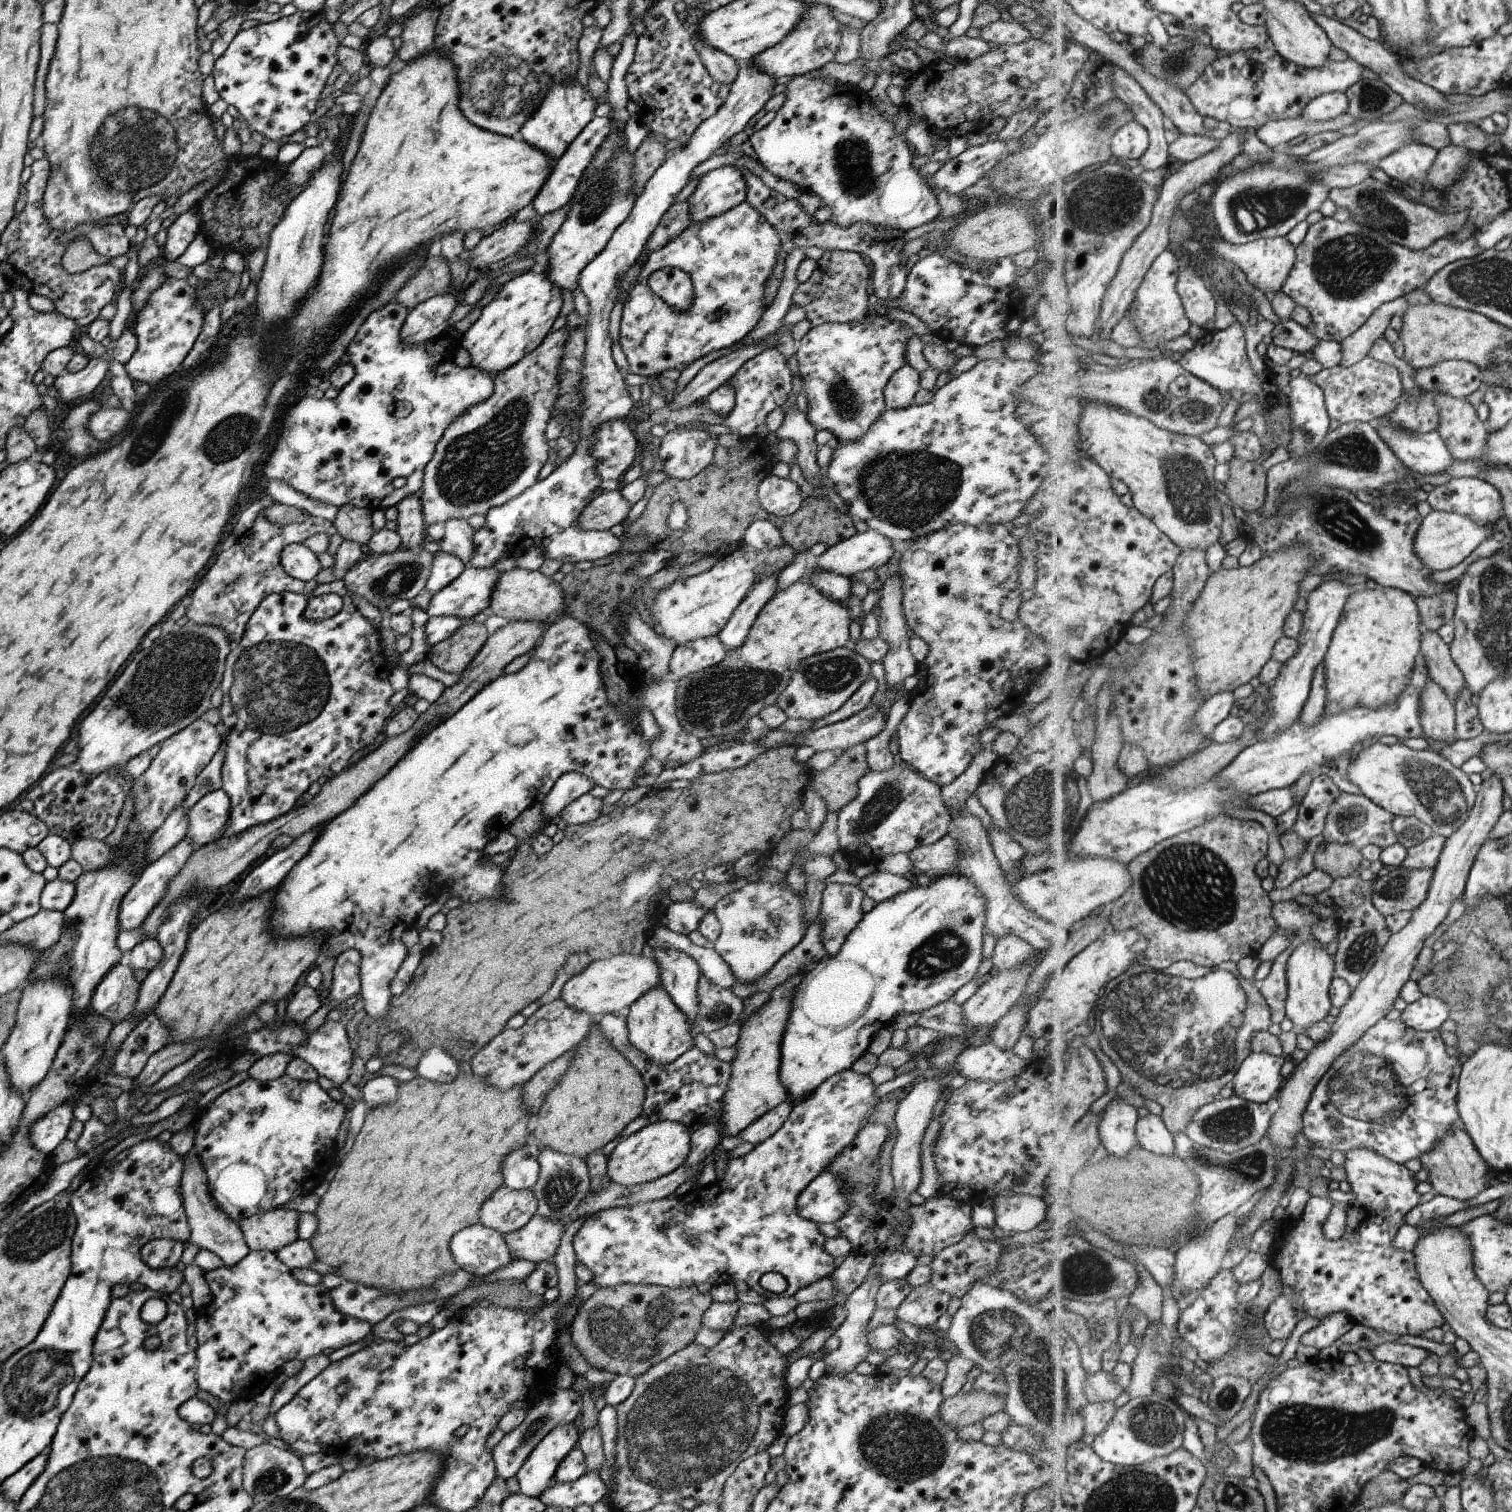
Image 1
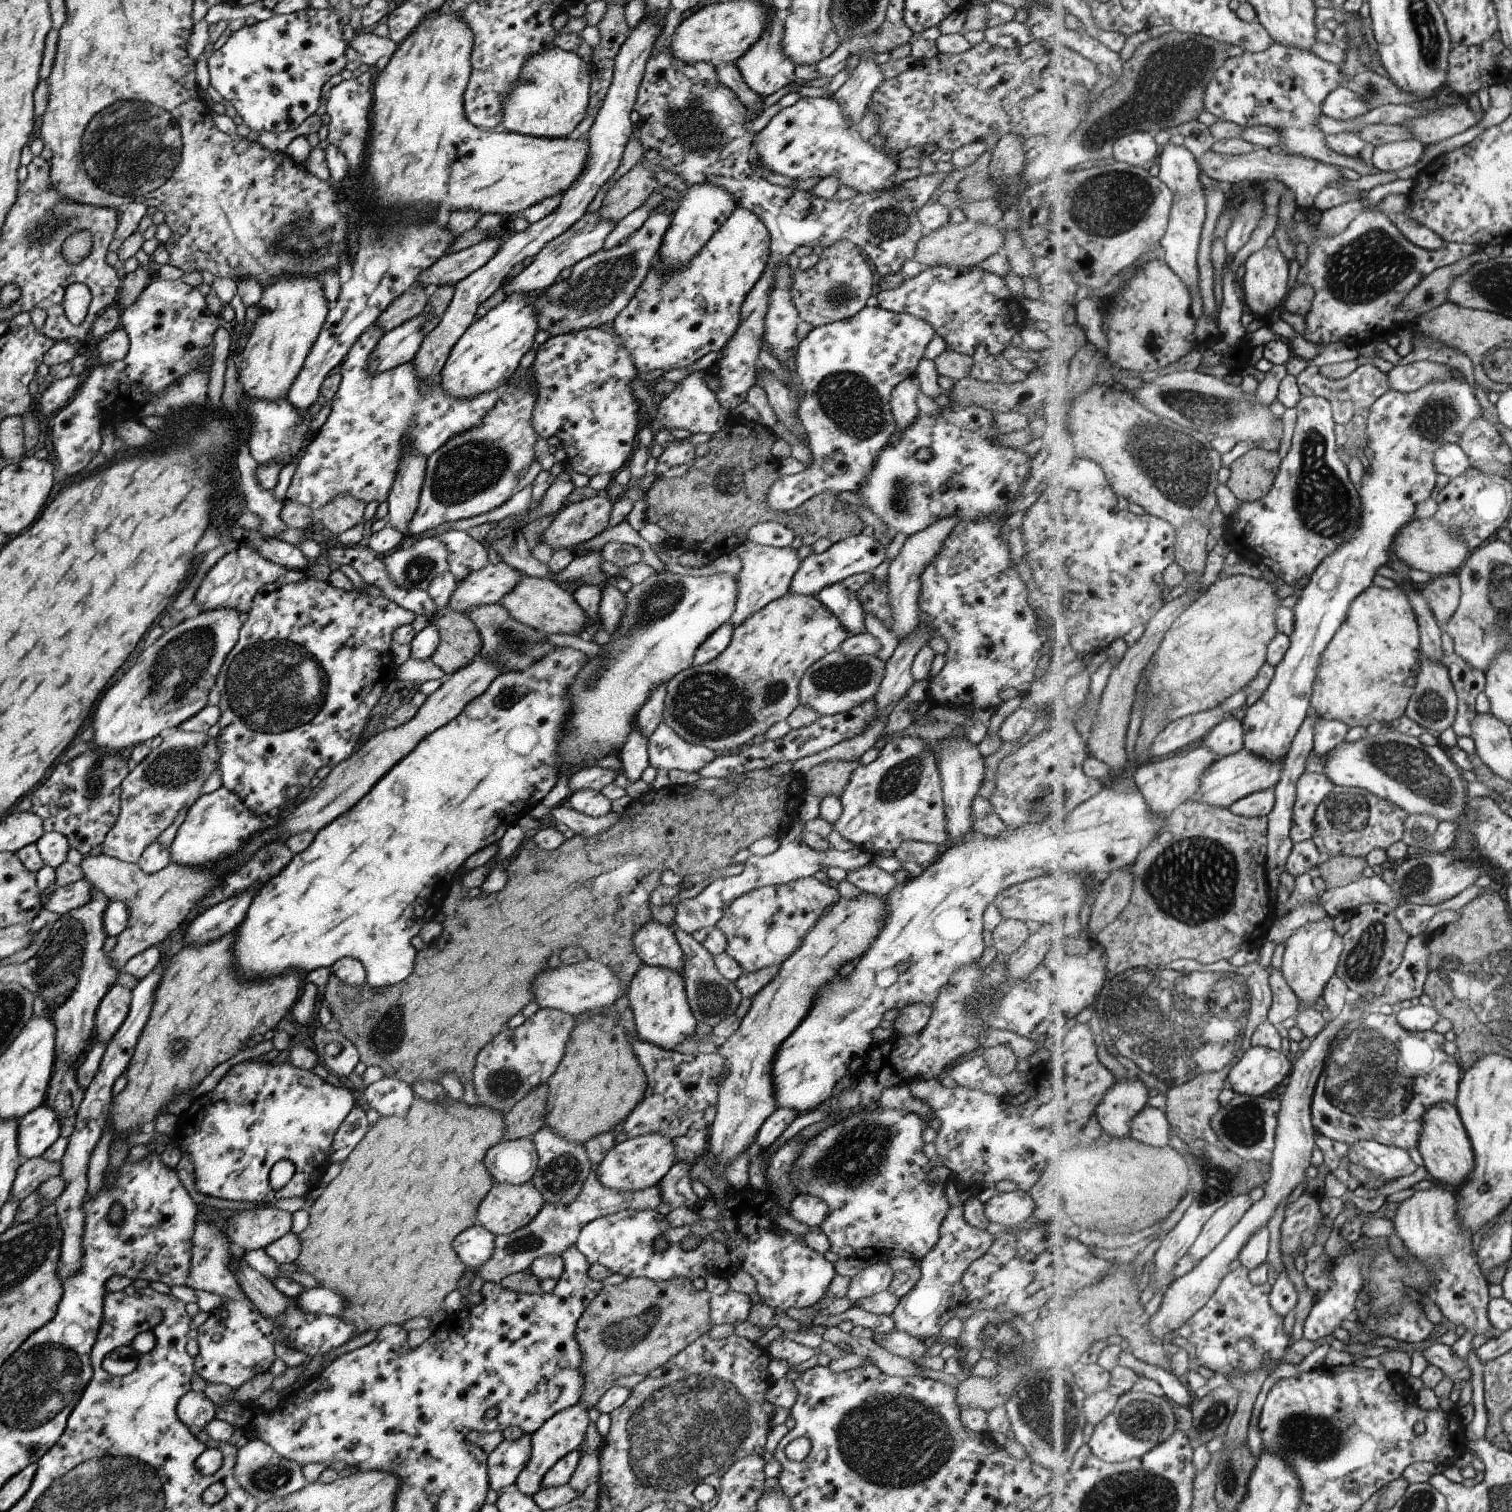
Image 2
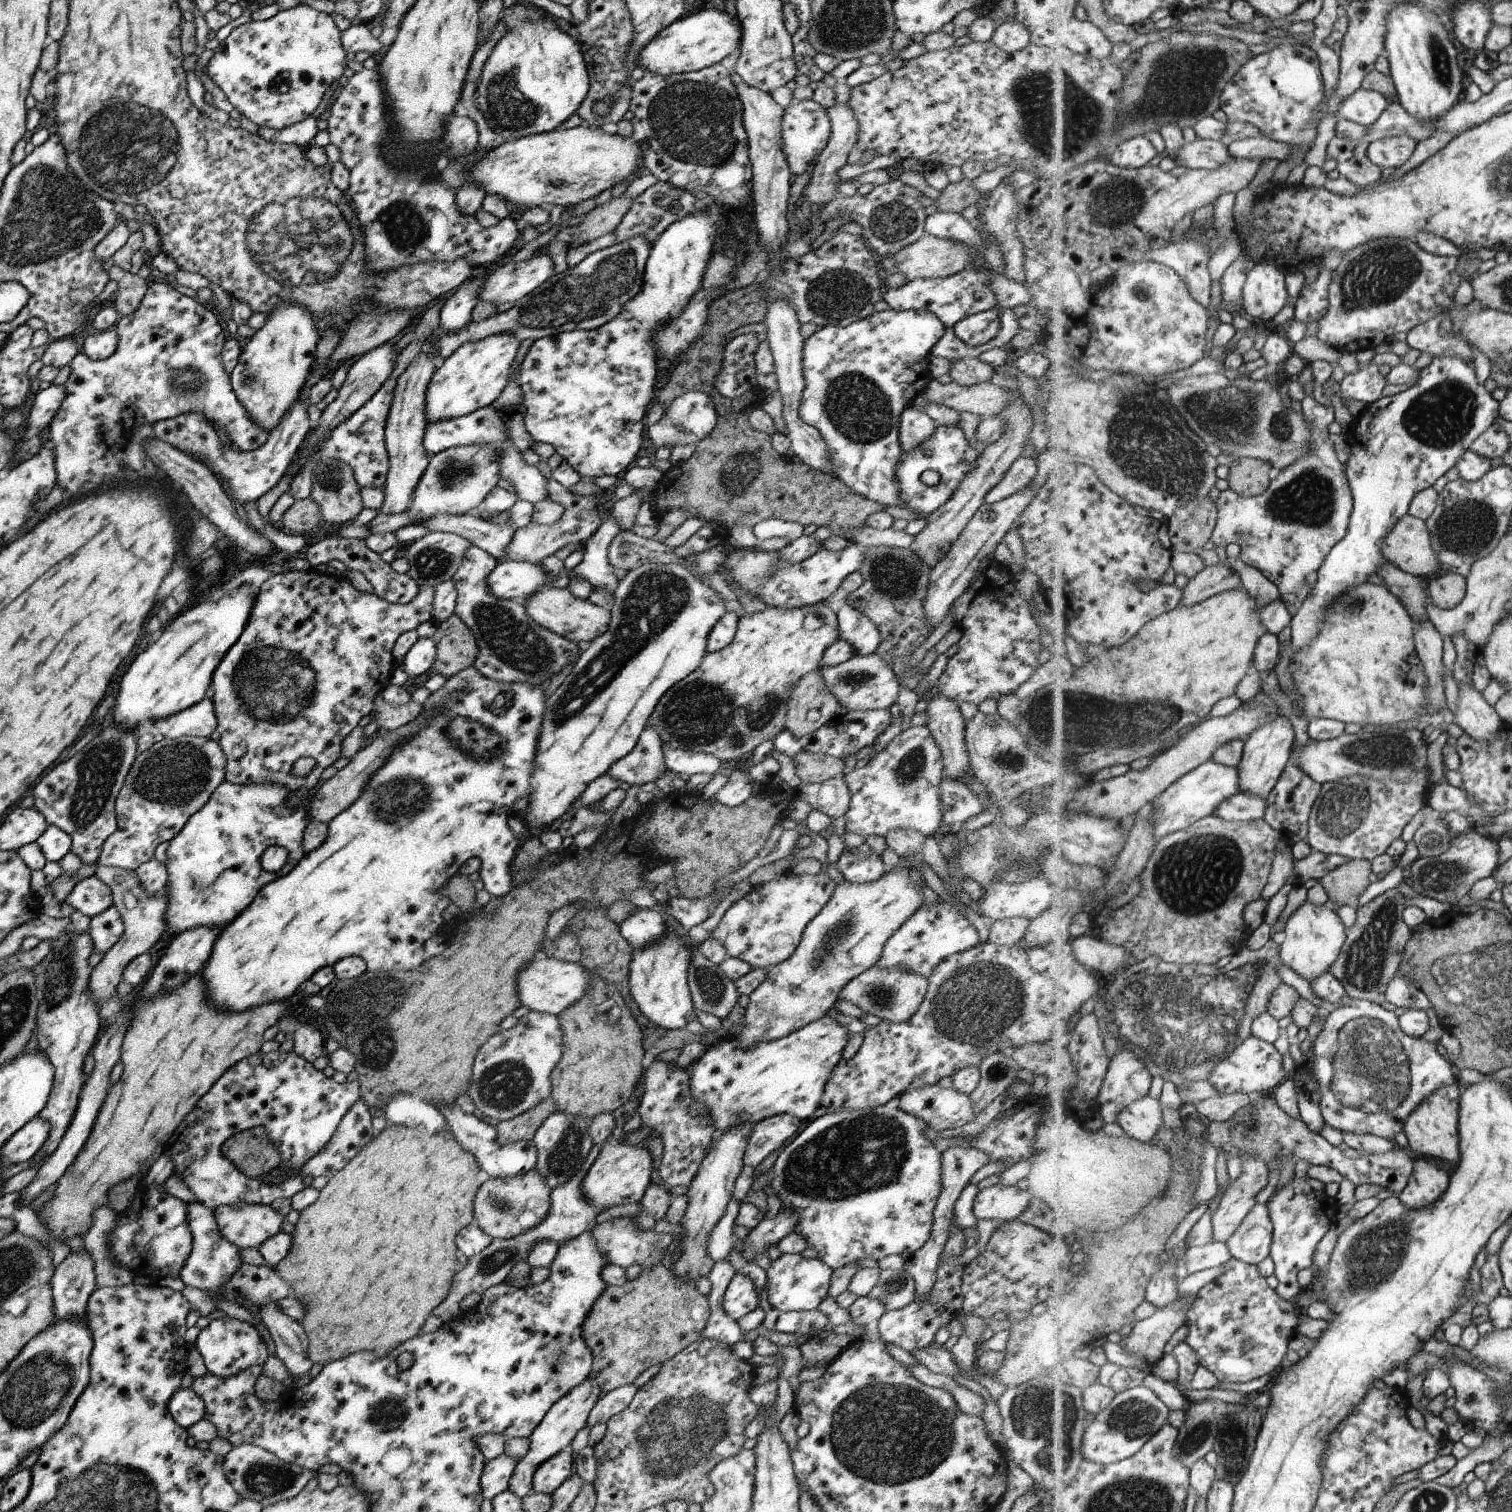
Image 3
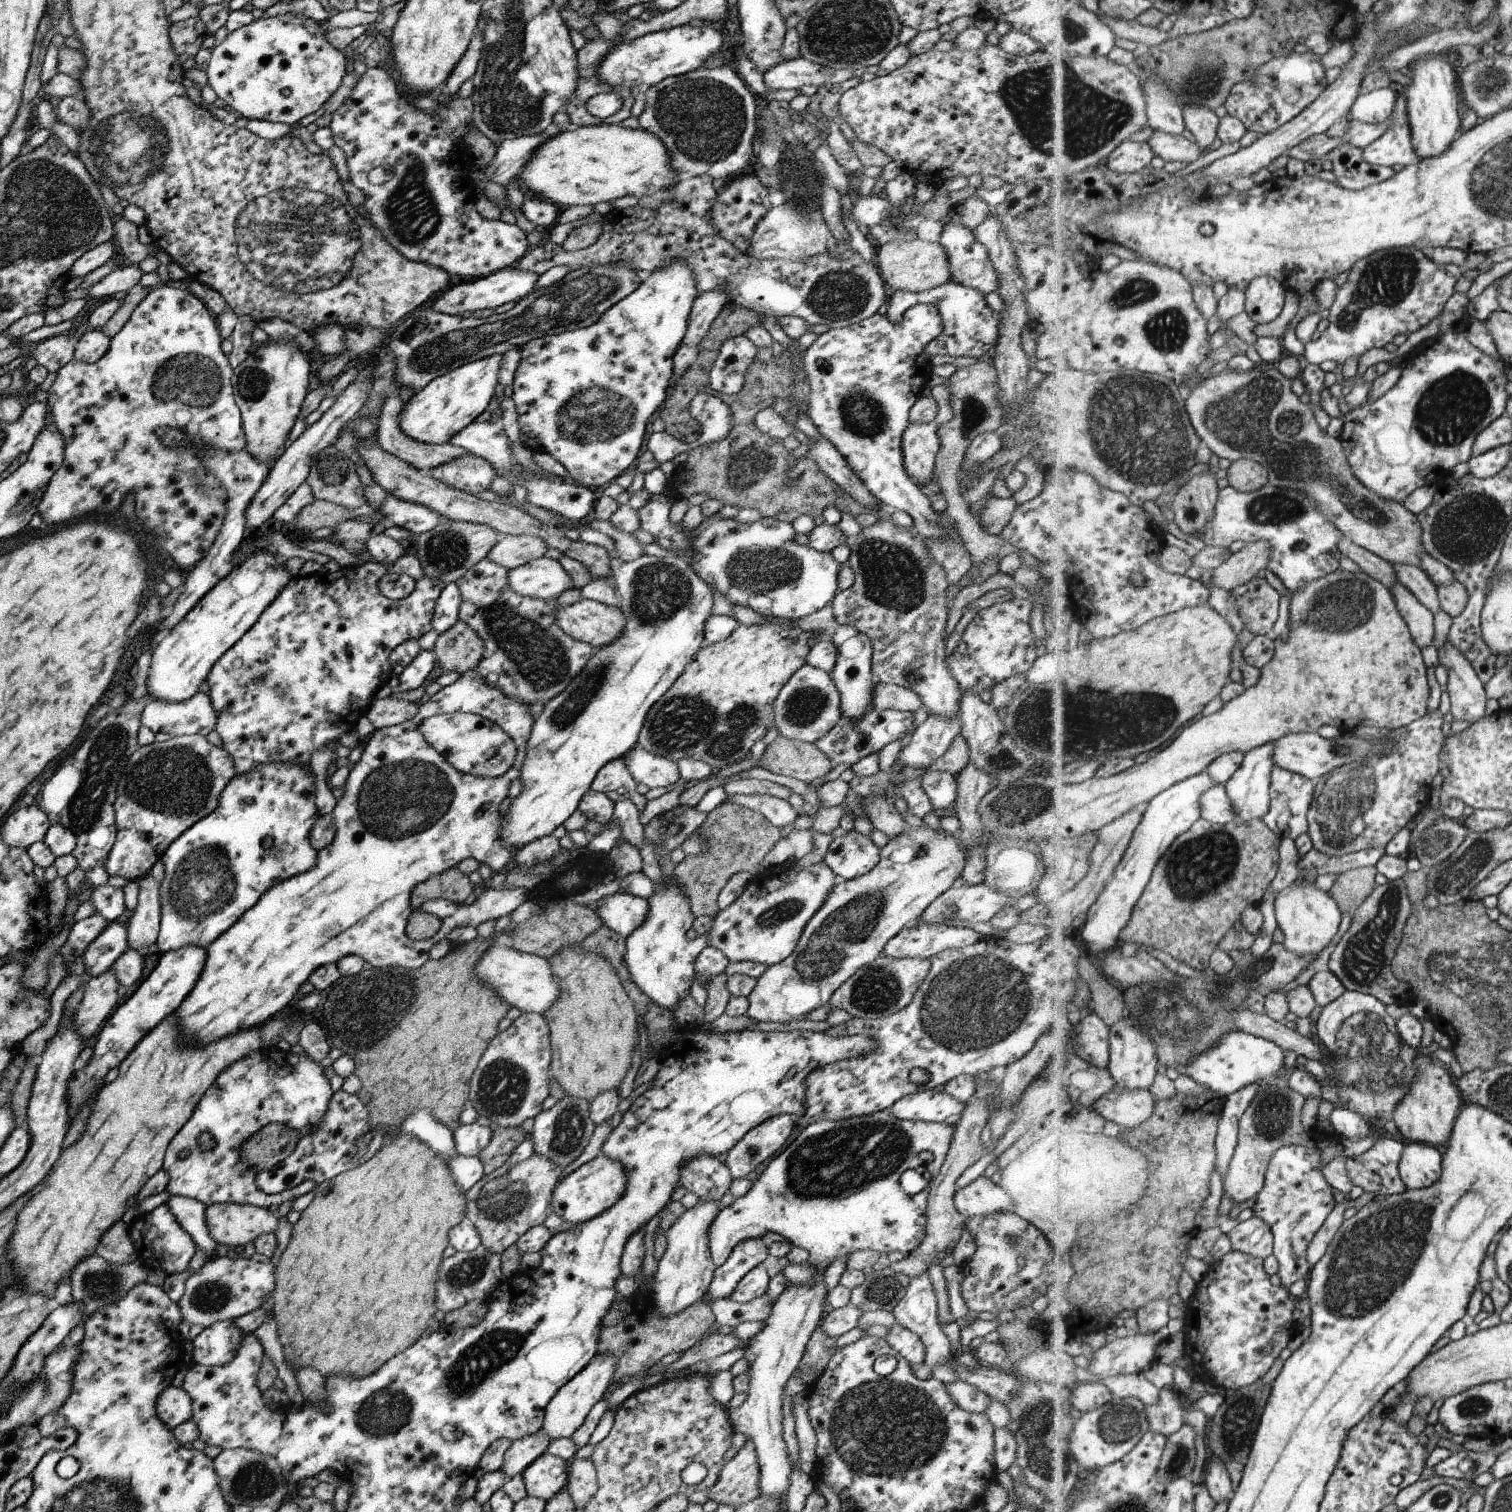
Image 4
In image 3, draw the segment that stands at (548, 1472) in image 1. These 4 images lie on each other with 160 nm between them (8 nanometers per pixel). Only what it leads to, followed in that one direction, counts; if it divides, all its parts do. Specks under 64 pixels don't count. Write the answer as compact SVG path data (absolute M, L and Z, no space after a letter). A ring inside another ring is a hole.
M585 1378L579 1384L573 1386L569 1392L561 1395L561 1398L558 1398L549 1407L541 1422L528 1436L529 1445L525 1456L515 1463L506 1488L509 1492L516 1494L519 1498L533 1492L531 1479L537 1466L560 1450L569 1448L569 1444L577 1430L581 1430L586 1425L588 1412L594 1402L597 1402L599 1396L601 1396L599 1385L593 1379Z

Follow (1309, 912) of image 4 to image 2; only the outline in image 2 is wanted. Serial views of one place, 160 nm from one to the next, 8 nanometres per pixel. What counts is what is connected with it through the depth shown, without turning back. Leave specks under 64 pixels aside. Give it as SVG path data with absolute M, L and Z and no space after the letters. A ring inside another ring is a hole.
M1331 916L1305 924L1289 938L1284 950L1282 971L1289 981L1289 986L1293 987L1293 992L1299 996L1303 1007L1316 1004L1320 997L1323 998L1329 980L1337 972L1343 950L1343 938L1333 928Z

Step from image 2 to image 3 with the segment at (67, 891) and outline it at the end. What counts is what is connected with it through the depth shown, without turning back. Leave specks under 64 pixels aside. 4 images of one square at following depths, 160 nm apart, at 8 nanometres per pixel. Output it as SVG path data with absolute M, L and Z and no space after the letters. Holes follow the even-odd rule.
M94 875L76 882L64 902L89 918L113 905L109 887Z

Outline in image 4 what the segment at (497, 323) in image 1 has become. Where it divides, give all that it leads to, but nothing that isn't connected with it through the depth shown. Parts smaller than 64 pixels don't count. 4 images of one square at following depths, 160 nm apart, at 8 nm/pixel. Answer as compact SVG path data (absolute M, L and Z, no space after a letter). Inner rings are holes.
M491 354L480 360L467 362L433 378L422 390L415 391L398 414L397 427L407 438L422 444L446 444L447 440L482 414L494 396L501 354Z

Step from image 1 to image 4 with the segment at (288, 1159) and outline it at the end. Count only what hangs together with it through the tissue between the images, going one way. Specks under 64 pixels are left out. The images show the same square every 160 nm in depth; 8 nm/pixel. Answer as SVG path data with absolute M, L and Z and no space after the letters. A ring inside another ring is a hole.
M262 1046L245 1058L229 1064L205 1090L191 1117L179 1128L165 1150L162 1170L168 1177L166 1192L197 1200L205 1207L236 1203L267 1209L269 1206L279 1207L283 1202L313 1191L316 1184L311 1180L303 1180L298 1186L281 1193L263 1194L253 1184L257 1170L249 1166L243 1154L237 1156L236 1151L251 1134L270 1123L295 1130L297 1138L311 1134L323 1118L331 1096L333 1092L323 1076L322 1068L303 1054L283 1052L275 1046ZM201 1132L211 1136L213 1148L199 1148L197 1140ZM183 1150L189 1154L179 1158Z

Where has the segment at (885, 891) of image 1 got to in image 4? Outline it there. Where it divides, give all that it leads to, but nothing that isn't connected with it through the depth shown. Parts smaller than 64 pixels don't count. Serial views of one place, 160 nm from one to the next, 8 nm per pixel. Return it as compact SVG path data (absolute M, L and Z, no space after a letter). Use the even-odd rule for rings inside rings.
M854 829L845 832L842 836L833 838L823 856L823 862L832 870L832 873L838 880L843 881L848 881L868 873L877 864L877 861L878 848L867 835L861 835Z

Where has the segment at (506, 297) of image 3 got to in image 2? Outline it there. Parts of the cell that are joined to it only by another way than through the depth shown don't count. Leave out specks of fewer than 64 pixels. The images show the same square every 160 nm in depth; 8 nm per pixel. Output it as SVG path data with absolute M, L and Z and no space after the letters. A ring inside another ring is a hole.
M597 211L593 214L585 212L577 222L574 222L565 232L556 236L537 252L528 266L524 266L515 276L504 279L501 286L502 291L506 296L509 296L513 293L521 295L533 292L533 290L545 290L552 282L556 281L563 268L570 268L577 261L601 249L606 236L615 225L605 218L601 219Z

